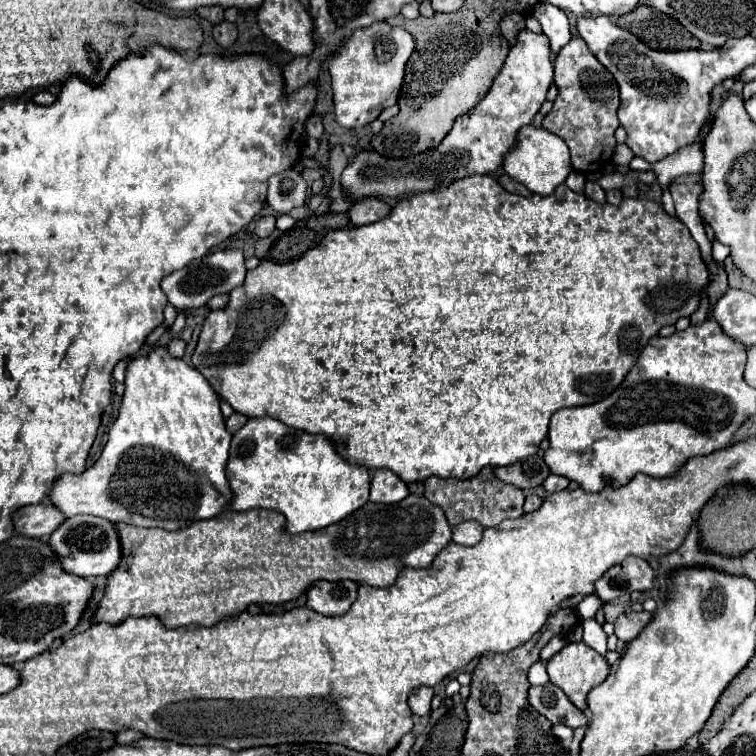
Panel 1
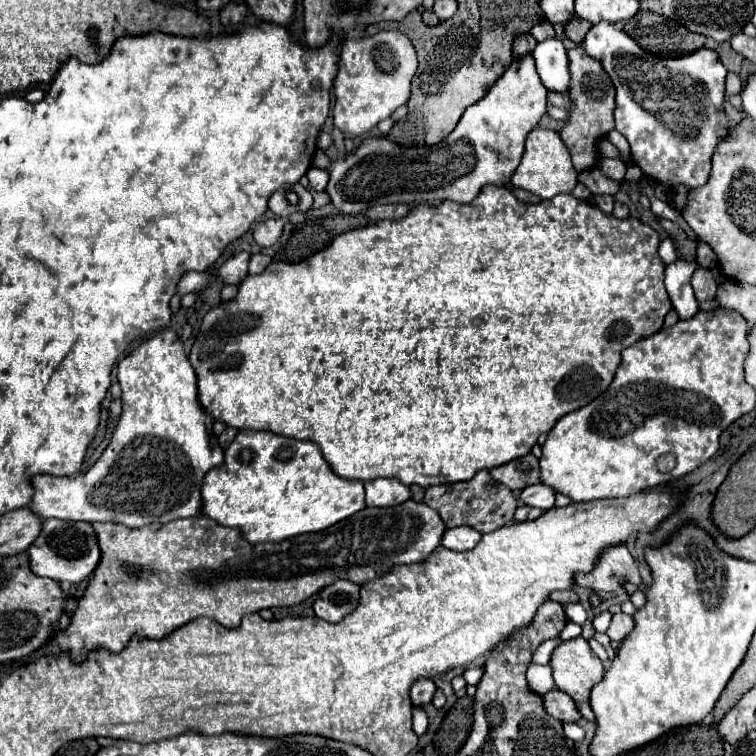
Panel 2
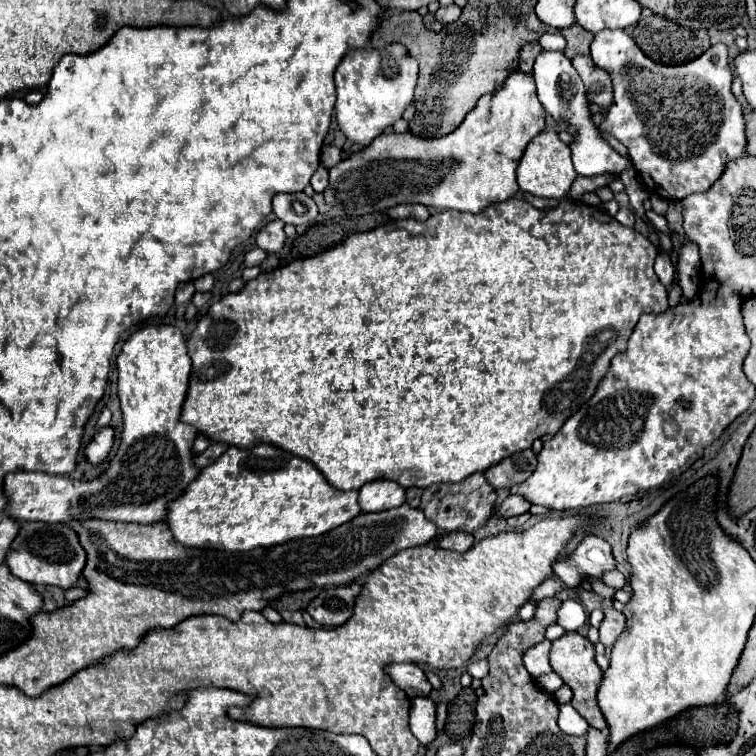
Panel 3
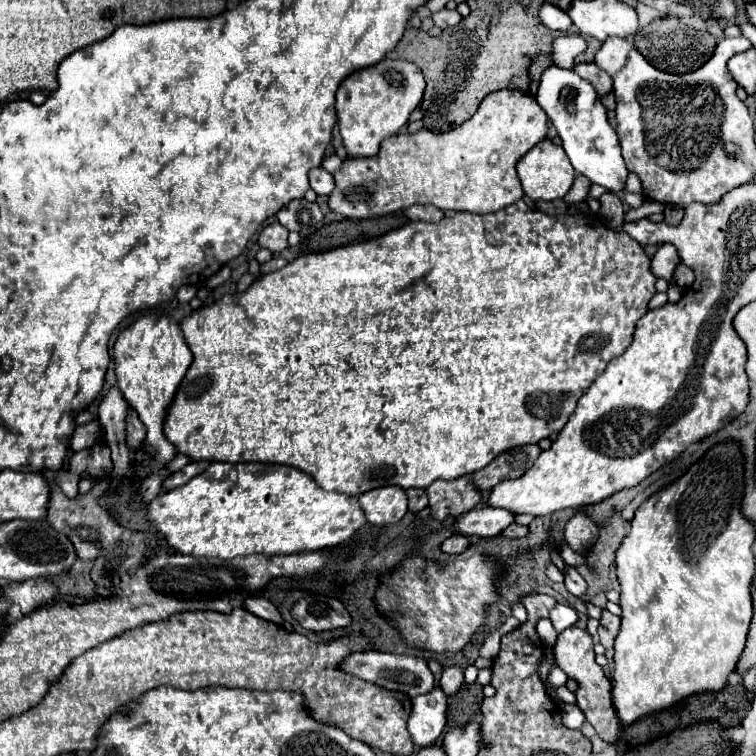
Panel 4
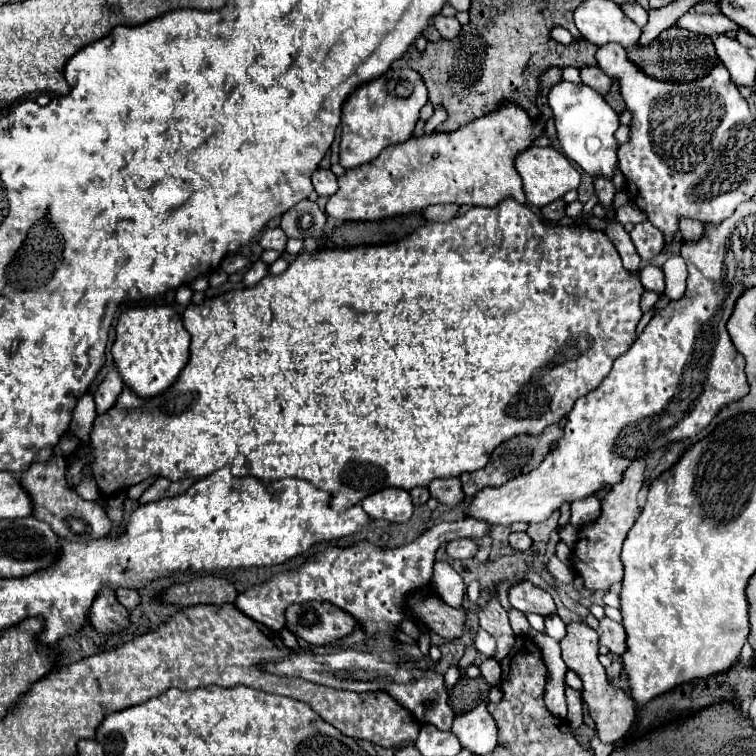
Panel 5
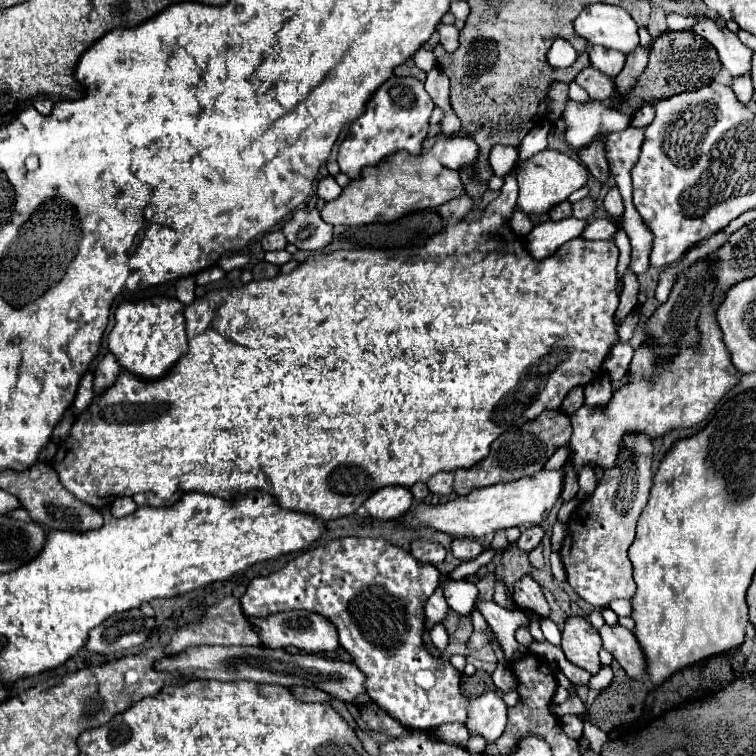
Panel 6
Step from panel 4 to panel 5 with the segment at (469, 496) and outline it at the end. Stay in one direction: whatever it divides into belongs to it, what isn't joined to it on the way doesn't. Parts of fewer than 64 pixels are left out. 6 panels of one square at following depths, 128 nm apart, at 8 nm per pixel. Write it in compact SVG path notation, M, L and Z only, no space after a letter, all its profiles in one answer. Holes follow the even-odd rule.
M436 478L428 486L432 498L436 498L444 506L458 506L464 502L462 482L458 478Z

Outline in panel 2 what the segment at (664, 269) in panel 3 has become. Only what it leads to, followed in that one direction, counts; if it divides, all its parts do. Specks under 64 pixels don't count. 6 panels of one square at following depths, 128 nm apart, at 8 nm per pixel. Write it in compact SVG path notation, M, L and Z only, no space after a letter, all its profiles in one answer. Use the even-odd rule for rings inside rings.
M668 236L666 240L662 240L662 244L660 244L660 258L664 260L664 264L672 264L672 262L676 262L680 258L674 238Z

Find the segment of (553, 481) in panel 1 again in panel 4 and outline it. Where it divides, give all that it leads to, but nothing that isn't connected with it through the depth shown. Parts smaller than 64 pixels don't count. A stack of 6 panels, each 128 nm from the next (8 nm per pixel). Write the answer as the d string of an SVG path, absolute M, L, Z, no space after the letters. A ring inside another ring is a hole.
M474 508L456 520L456 530L466 536L498 536L508 524L514 522L514 514L506 508Z

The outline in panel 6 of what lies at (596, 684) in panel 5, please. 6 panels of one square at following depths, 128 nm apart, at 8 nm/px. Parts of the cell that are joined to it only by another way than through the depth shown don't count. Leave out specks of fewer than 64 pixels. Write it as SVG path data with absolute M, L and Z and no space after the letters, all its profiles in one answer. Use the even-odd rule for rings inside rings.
M574 616L566 620L562 630L562 650L572 664L584 668L592 676L598 674L600 648L602 648L602 640L586 618Z

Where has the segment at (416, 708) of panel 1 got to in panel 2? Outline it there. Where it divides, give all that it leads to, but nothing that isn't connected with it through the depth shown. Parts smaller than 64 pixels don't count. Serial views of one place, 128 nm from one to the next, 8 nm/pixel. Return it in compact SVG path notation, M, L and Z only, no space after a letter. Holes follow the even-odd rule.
M428 678L418 680L418 682L412 686L412 690L410 690L412 704L414 704L414 706L420 706L420 708L426 706L426 704L430 704L432 698L434 698L432 692L436 692L436 686L432 684L432 680L428 680Z

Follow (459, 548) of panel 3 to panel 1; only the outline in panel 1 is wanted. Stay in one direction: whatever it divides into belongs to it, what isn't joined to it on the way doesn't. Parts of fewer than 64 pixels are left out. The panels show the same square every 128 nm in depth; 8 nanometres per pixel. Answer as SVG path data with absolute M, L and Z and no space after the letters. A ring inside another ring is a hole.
M464 522L464 524L458 524L454 528L452 540L456 544L462 544L462 546L474 546L474 544L478 544L482 540L482 532L484 532L484 528L480 528L480 524Z

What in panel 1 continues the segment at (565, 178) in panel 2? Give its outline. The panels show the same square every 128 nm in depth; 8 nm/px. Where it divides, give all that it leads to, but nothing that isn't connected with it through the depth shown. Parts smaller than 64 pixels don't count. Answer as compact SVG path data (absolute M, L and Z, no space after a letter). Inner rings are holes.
M532 124L522 126L522 130L518 130L512 150L508 150L504 154L502 168L510 178L514 178L516 182L524 184L528 190L542 194L542 196L552 194L554 188L558 184L562 184L566 180L566 176L572 172L570 152L568 152L568 146L564 144L564 140L560 140L560 136L548 132L546 128L536 128Z

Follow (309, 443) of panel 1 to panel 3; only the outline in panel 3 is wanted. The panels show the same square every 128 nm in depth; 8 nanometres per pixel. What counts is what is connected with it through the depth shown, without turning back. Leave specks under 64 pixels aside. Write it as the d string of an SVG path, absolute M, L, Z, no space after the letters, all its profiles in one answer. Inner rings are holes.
M256 444L254 448L230 446L214 464L206 466L188 490L168 506L168 526L174 538L184 546L248 552L258 546L276 546L294 538L320 536L360 514L356 490L336 490L322 472L308 460L292 456L272 444Z

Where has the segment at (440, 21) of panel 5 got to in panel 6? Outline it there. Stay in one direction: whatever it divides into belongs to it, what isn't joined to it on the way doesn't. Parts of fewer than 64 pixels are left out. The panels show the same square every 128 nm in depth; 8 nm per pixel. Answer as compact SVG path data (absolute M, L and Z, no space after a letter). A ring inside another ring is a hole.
M438 24L436 30L440 34L440 44L448 52L454 52L458 48L458 28L454 24Z

